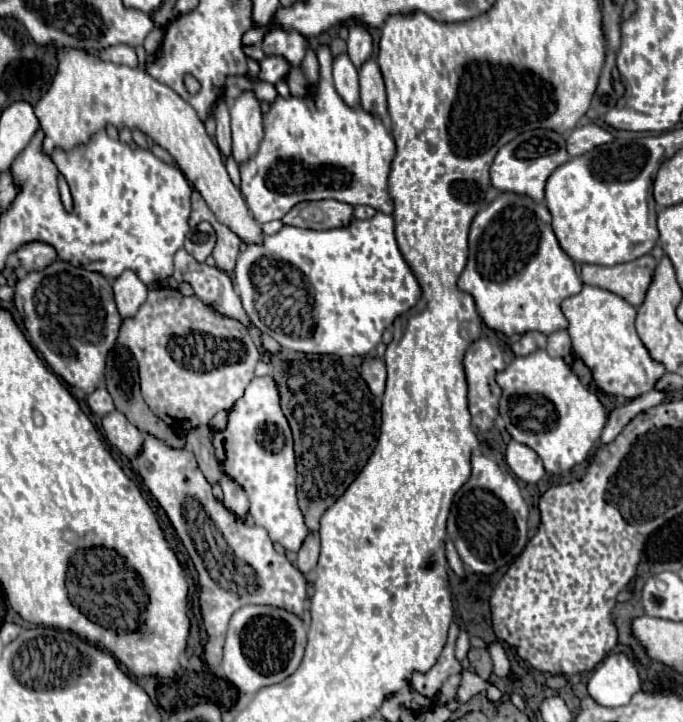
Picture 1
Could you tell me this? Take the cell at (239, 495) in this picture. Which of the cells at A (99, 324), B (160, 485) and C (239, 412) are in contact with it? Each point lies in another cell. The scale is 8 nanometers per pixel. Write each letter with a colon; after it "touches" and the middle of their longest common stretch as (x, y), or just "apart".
A: apart
B: touches (230, 511)
C: touches (242, 489)

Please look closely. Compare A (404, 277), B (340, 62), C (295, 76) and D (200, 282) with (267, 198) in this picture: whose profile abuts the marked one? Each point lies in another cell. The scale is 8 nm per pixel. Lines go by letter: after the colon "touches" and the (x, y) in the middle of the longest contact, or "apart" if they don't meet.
A: touches (383, 213)
B: touches (335, 87)
C: touches (301, 95)
D: apart

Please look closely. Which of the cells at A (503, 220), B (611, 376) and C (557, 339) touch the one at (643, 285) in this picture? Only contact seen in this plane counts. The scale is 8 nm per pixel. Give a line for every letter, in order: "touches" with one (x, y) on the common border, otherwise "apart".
A: touches (580, 277)
B: touches (612, 293)
C: apart

